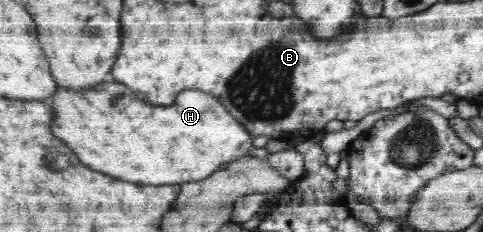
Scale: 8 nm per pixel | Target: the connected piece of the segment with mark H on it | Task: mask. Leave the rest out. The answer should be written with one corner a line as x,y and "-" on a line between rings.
112,78
94,85
92,89
64,89
58,86
56,93
47,101
52,109
52,131
60,137
78,159
94,171
108,171
112,177
144,183
144,185
172,185
172,183
189,183
200,181
212,175
218,165
238,161
253,149
253,137
246,128
242,127
216,97
208,93
200,93
196,89
180,93
180,97
169,106
158,106
136,99
135,93
123,83
112,83

